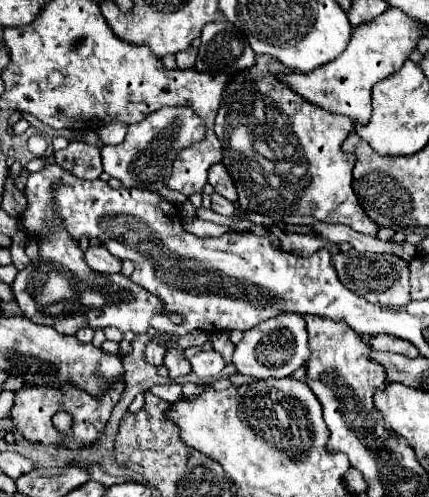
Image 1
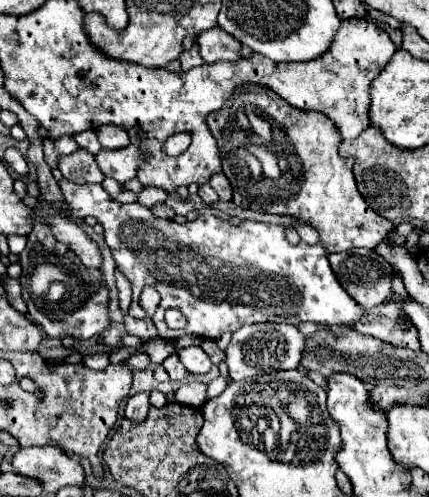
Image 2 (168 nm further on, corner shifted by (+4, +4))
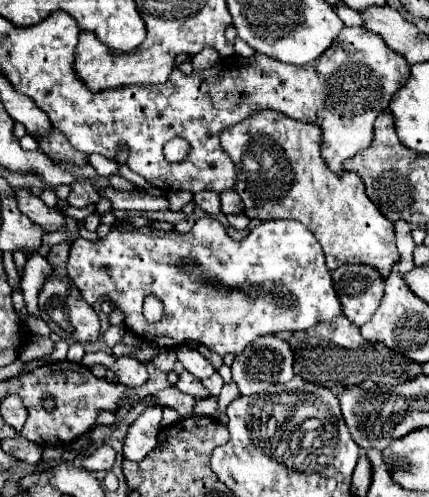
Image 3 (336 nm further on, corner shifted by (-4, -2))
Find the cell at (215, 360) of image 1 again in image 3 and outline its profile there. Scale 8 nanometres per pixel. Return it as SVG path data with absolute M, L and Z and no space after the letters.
M178 346L178 348L176 348L176 356L178 356L178 360L182 362L182 366L184 366L190 374L194 374L196 378L200 378L200 380L210 378L210 376L216 372L216 368L214 368L200 352L196 352L196 350L192 350L192 348Z

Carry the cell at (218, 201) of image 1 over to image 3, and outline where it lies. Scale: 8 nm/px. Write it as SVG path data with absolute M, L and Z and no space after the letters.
M202 190L198 194L194 194L194 202L198 208L202 208L206 214L220 214L220 196L212 190Z

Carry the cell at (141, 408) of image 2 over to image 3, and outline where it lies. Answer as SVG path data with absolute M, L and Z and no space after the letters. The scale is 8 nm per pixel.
M150 406L138 416L138 420L130 426L126 434L124 458L140 462L156 446L160 420L162 420L162 406Z

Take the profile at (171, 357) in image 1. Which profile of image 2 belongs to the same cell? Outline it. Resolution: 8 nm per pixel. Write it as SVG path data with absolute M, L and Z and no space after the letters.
M176 354L168 356L168 358L162 362L162 366L164 366L166 372L170 374L170 380L184 380L184 378L188 376L188 370L182 366L182 362L180 362L180 358L178 358Z

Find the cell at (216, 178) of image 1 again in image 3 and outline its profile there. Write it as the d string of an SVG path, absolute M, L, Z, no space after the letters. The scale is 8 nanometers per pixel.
M226 190L220 194L222 198L222 212L224 214L242 214L242 200L236 190Z

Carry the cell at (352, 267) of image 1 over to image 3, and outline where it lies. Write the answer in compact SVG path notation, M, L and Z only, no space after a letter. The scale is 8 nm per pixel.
M344 264L332 272L334 288L344 304L344 316L364 326L384 296L382 274L368 264Z

